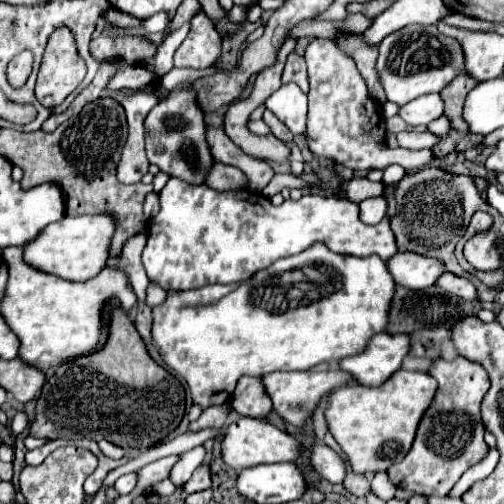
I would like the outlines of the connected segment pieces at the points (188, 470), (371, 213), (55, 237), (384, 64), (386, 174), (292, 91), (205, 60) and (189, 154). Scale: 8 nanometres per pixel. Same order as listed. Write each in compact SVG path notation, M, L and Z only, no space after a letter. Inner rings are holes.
M202 445L186 451L186 453L180 453L176 465L172 467L170 471L170 481L176 485L176 487L184 487L184 483L190 479L190 475L196 471L196 467L204 461L204 455L206 455L206 449Z
M374 197L374 199L365 199L359 204L360 219L362 222L370 225L370 223L380 223L386 215L386 201L384 197Z
M96 213L82 217L64 217L48 225L32 243L24 247L24 261L46 273L68 281L88 281L96 277L110 257L110 241L114 237L114 213Z
M408 25L380 43L380 57L376 69L382 77L388 101L396 105L406 105L412 99L426 93L440 93L454 77L464 73L464 53L462 45L454 37L444 37L438 33L436 25Z
M388 165L386 169L383 170L383 179L382 183L384 187L395 183L398 179L404 177L404 169L400 165Z
M288 83L282 85L278 91L274 91L266 99L266 107L294 133L304 135L306 133L306 95L300 91L298 85Z
M202 9L190 19L190 31L184 43L176 51L176 67L206 69L216 63L222 53L222 39L216 33L212 21L202 13Z
M190 85L174 89L170 97L160 101L146 117L146 153L148 161L158 165L160 171L170 173L190 185L206 183L206 175L214 165L214 157L206 141L206 125L202 109L196 103L196 93Z

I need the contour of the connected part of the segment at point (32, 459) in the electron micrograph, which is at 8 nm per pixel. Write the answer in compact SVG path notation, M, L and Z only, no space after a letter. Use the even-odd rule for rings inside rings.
M48 443L48 445L44 445L44 447L40 447L40 449L34 449L34 451L28 451L25 455L26 464L37 466L54 451L56 447L54 447L54 443Z

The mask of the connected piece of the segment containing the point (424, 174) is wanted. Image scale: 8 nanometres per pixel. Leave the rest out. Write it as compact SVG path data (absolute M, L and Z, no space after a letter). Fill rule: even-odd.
M424 169L418 173L408 173L398 183L398 211L392 219L392 231L396 235L398 251L412 251L428 257L438 257L446 263L446 269L454 275L467 276L454 257L456 241L464 235L472 213L490 211L490 205L480 197L478 187L472 177L452 175L442 169ZM442 231L446 231L446 241L442 241Z

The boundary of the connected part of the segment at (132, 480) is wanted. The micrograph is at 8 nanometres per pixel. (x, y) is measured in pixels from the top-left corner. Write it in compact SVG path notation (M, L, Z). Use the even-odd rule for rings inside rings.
M136 473L122 475L122 477L114 483L114 489L116 489L120 495L128 495L134 487L136 487Z

